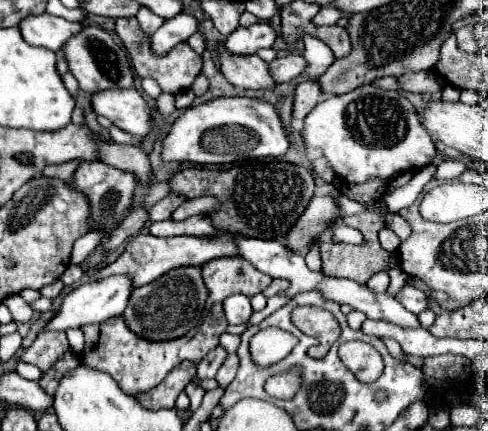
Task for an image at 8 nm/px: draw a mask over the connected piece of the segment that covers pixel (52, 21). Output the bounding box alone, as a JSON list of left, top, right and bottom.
[20,13,80,51]

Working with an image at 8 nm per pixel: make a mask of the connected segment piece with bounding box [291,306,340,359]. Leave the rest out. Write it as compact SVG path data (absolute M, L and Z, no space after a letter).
M297 306L292 312L293 324L306 335L316 337L316 345L310 347L308 355L318 359L328 353L332 343L340 337L340 325L330 311L320 307Z

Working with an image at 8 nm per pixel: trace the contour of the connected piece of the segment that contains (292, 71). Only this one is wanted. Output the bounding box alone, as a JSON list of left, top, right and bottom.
[270,55,308,83]

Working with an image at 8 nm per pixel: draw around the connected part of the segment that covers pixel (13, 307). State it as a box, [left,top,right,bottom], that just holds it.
[4,295,34,323]

